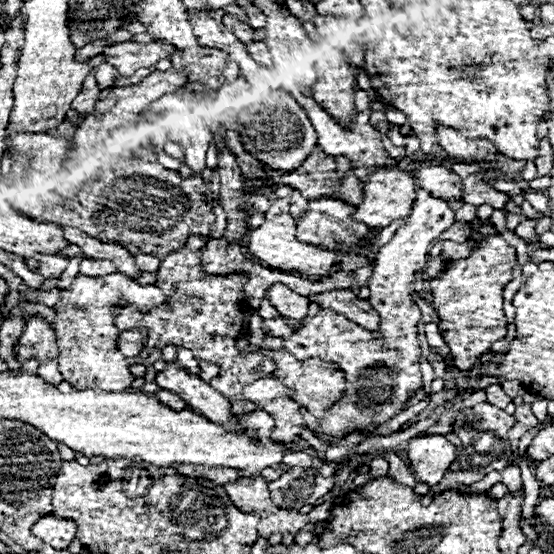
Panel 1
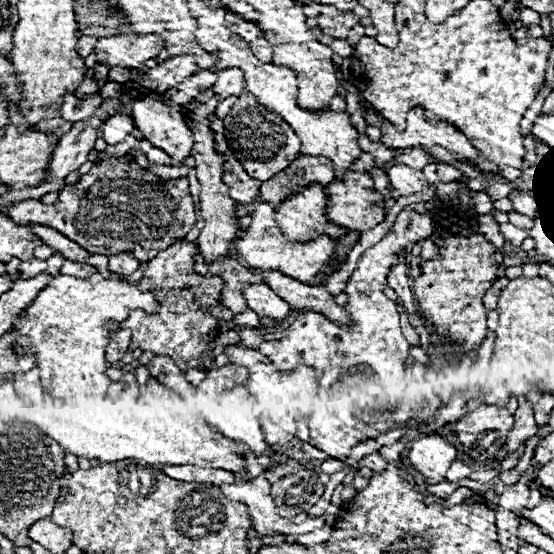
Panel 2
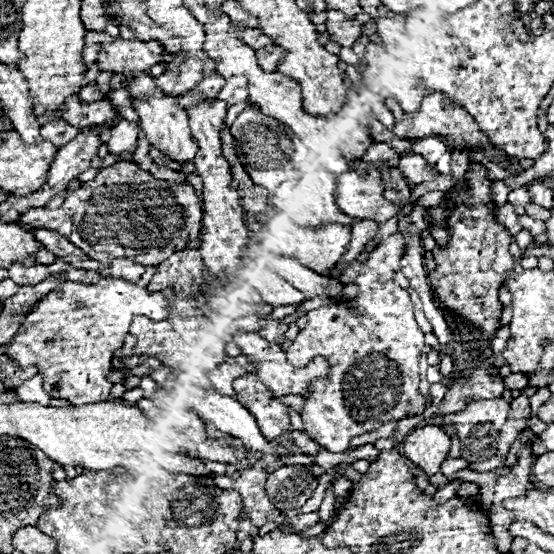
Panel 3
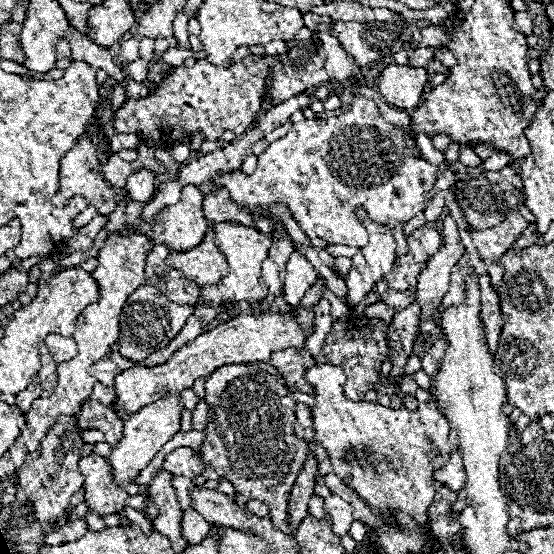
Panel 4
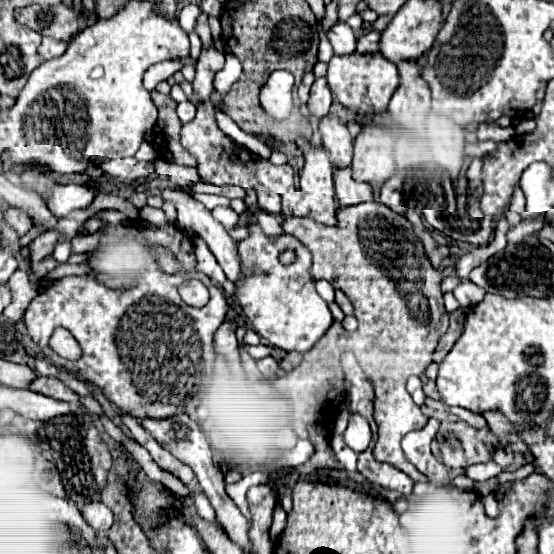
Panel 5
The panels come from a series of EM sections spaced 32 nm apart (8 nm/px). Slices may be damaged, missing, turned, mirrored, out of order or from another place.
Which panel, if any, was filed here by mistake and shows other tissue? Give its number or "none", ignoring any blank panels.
5

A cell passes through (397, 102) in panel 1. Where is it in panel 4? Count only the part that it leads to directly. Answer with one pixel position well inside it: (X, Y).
(13, 146)

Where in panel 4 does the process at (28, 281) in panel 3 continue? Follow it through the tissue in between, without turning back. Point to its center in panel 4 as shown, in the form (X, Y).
(341, 516)

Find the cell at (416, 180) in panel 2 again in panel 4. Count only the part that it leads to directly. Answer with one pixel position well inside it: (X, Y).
(140, 186)

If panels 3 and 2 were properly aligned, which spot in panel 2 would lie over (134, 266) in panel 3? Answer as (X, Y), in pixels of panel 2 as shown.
(129, 259)

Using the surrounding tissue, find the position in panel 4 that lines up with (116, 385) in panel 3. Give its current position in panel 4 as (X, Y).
(419, 396)

